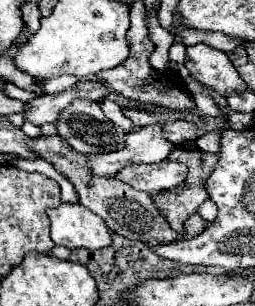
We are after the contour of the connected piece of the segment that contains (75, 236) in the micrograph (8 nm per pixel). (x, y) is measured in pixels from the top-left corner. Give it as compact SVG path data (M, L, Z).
M81 202L61 204L57 208L49 208L47 212L51 220L51 238L55 244L67 248L105 248L111 244L107 224Z

